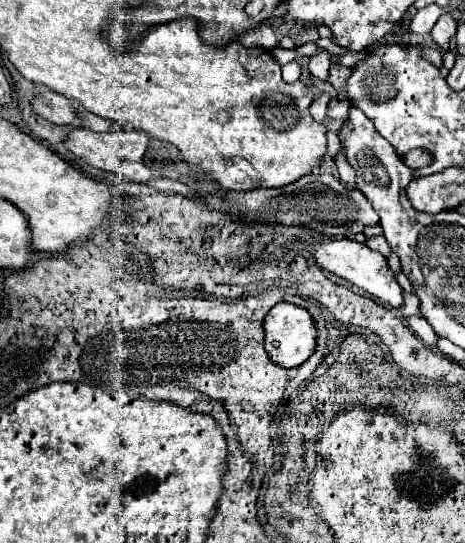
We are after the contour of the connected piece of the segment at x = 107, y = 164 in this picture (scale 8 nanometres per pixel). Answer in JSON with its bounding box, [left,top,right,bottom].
[64,127,154,183]

